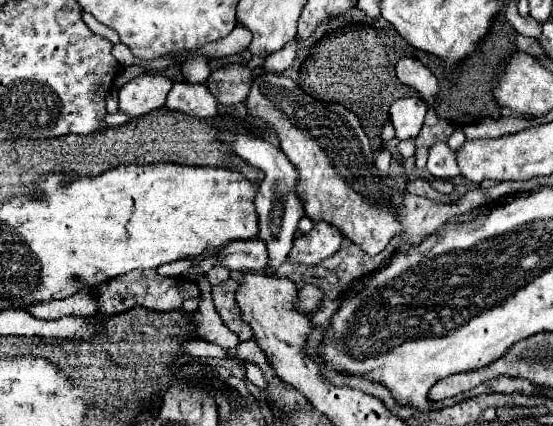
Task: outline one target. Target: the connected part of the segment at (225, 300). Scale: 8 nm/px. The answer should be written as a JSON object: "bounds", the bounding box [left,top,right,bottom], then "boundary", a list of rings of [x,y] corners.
{"bounds":[212,279,252,341],"boundary":[[[228,279],[216,287],[212,287],[212,299],[214,299],[214,307],[220,315],[220,319],[224,321],[224,325],[238,335],[240,341],[248,341],[252,339],[252,331],[250,327],[242,321],[236,299],[234,299],[234,291],[236,291],[236,281]]]}

